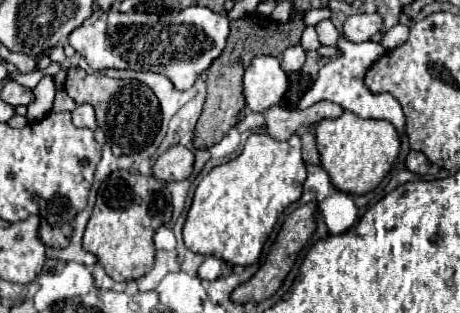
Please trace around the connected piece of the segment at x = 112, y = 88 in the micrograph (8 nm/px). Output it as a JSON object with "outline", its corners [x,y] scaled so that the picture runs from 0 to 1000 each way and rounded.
{"outline":[[[157,214],[139,272],[143,297],[174,335],[196,329],[209,348],[213,406],[230,425],[235,463],[248,495],[291,495],[326,463],[348,412],[352,355],[343,342],[339,304],[304,259],[265,259],[239,252],[226,240],[196,240],[174,214]]]}

